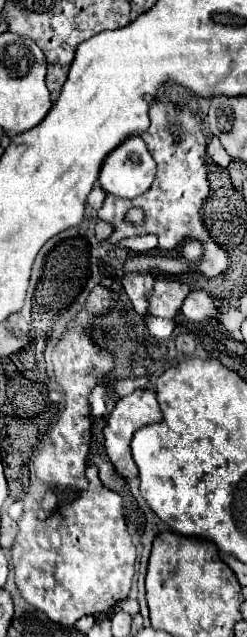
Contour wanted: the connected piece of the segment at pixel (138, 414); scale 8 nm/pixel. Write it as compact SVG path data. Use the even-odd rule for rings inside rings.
M138 389L134 391L132 395L126 395L122 397L112 415L108 417L108 423L104 427L104 447L106 447L106 453L108 453L108 459L112 461L112 465L116 467L116 471L124 477L124 479L130 479L130 477L136 477L138 475L138 469L136 469L136 463L132 459L132 453L130 453L130 441L132 441L132 435L144 427L144 425L150 425L150 423L160 423L162 421L162 411L158 407L158 399L156 399L156 393L154 391L148 391L148 389Z

